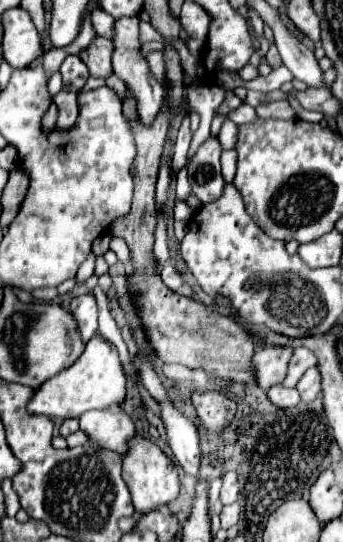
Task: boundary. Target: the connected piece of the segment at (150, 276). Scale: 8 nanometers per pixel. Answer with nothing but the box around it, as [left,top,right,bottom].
[109,45,267,383]

